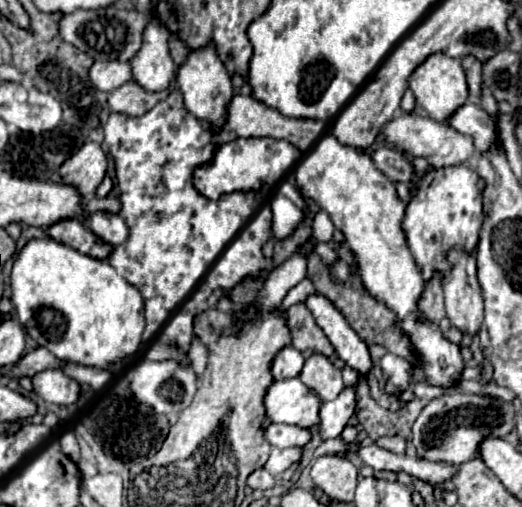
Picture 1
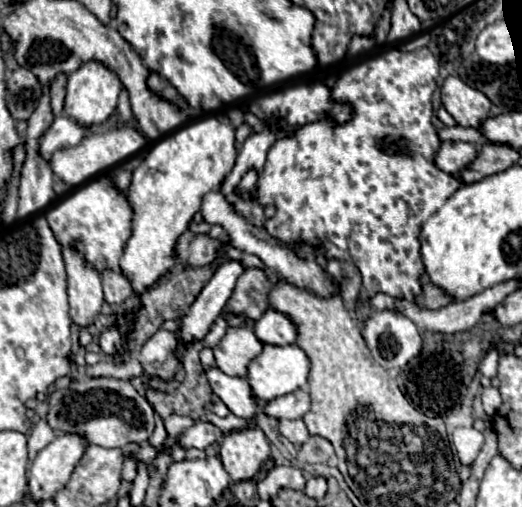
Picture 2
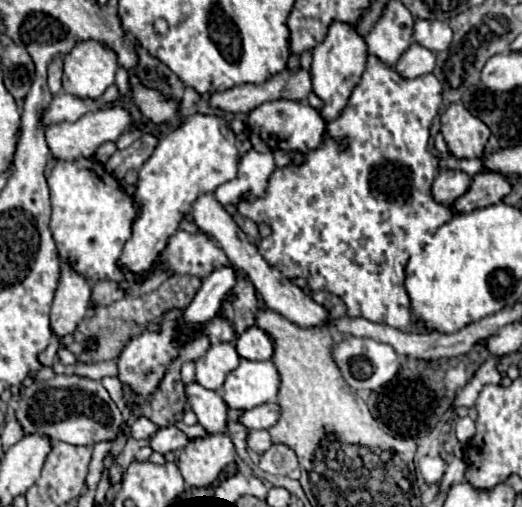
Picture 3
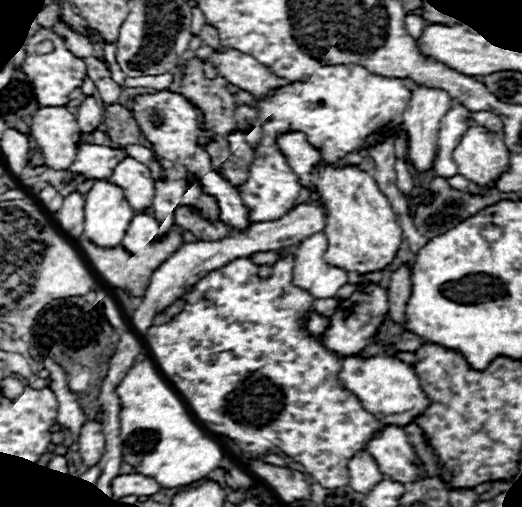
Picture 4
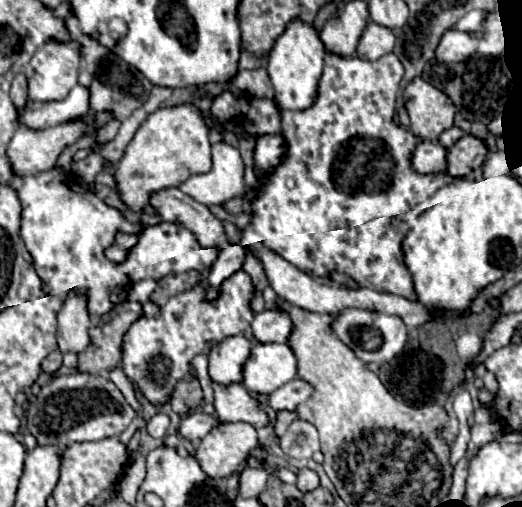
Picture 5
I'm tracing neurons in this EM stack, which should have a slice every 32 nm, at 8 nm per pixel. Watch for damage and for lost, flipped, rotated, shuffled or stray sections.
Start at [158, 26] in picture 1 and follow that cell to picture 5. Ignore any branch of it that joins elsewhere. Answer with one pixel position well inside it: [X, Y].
[343, 33]

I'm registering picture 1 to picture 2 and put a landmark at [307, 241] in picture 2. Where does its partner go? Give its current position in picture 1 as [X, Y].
[237, 288]

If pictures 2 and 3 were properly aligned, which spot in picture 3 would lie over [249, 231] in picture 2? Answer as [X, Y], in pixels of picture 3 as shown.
[242, 245]

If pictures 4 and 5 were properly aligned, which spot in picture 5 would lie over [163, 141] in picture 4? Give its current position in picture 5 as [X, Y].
[178, 350]

